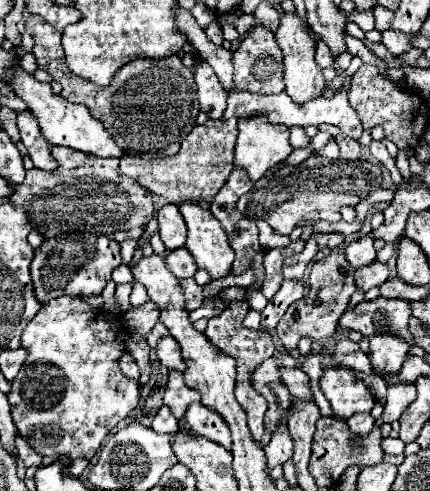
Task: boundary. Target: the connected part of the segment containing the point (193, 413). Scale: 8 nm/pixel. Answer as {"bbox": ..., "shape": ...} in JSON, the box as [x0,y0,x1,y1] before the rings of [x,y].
{"bbox":[186,402,232,450],"shape":[[[194,402],[186,410],[186,428],[196,436],[206,436],[226,450],[232,448],[230,430],[226,428],[226,420],[218,416],[212,408],[204,408],[202,402]]]}

